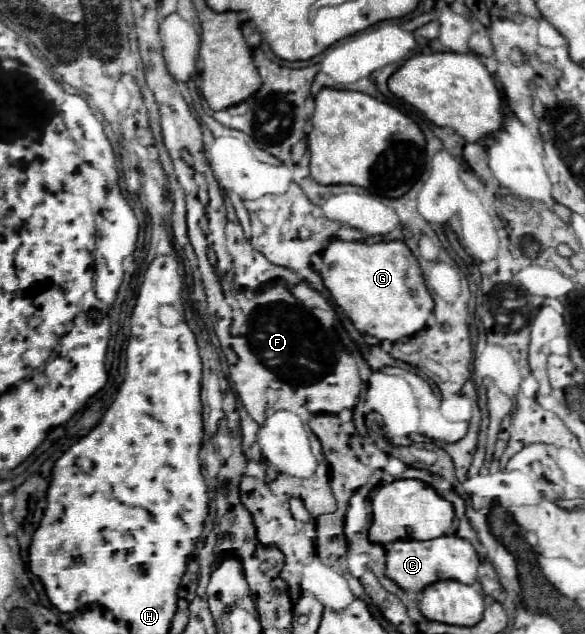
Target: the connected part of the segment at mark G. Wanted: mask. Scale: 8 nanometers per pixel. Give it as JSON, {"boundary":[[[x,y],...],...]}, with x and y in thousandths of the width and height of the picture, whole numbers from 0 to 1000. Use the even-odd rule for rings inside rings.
{"boundary":[[[566,379],[566,385],[552,394],[552,423],[549,438],[556,454],[566,461],[573,479],[593,495],[593,502],[603,508],[603,514],[631,530],[641,530],[648,536],[679,539],[689,533],[706,530],[716,524],[730,502],[740,492],[740,470],[730,461],[723,448],[723,435],[716,426],[716,416],[692,382],[668,379],[668,382],[590,382],[590,379]]]}

